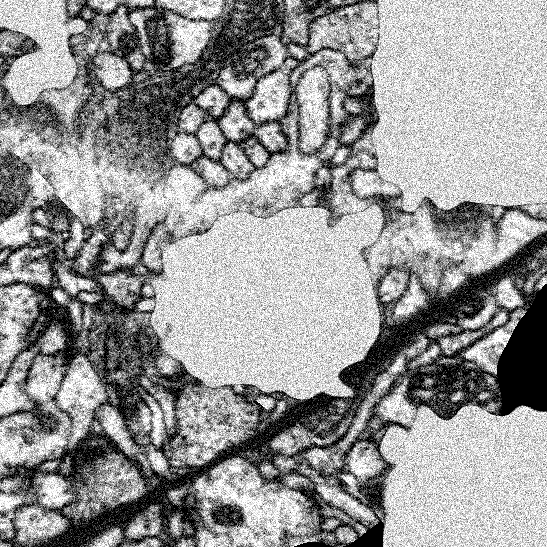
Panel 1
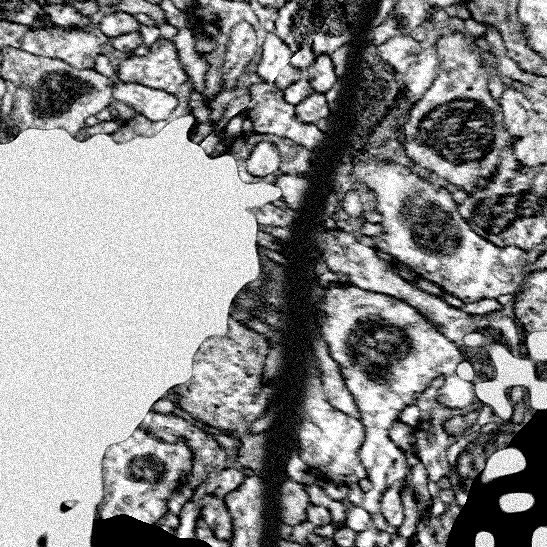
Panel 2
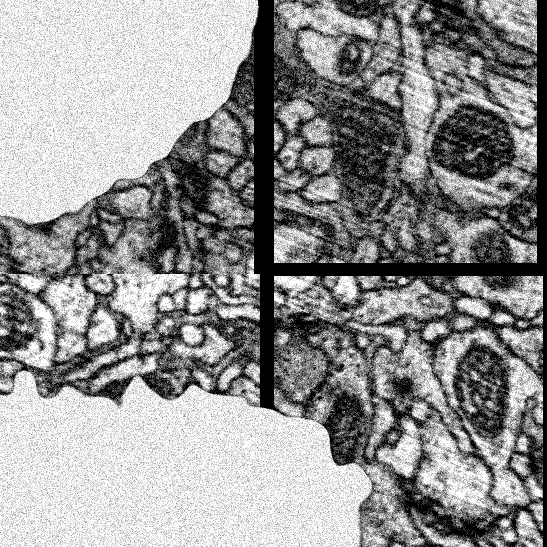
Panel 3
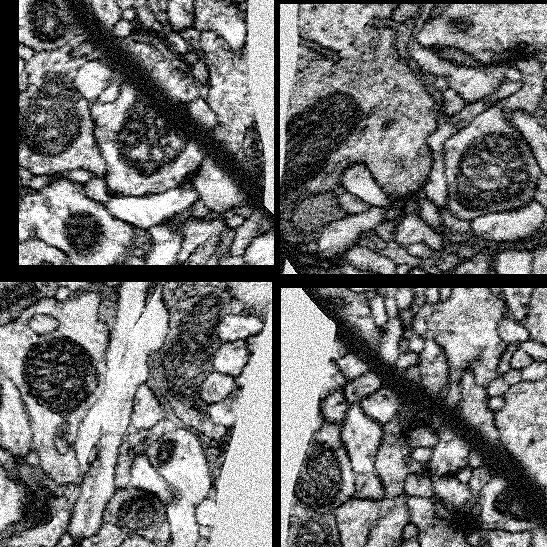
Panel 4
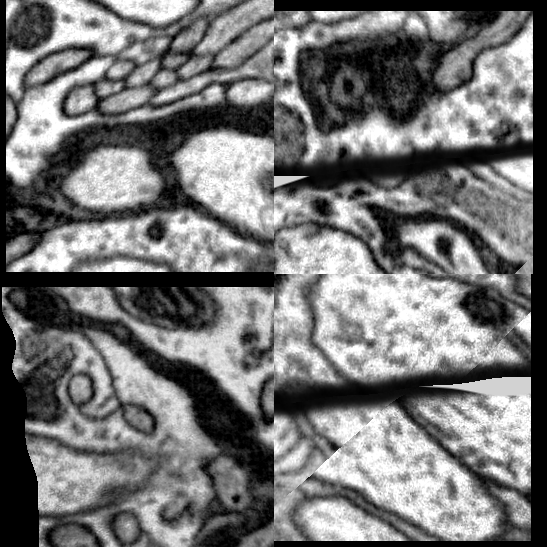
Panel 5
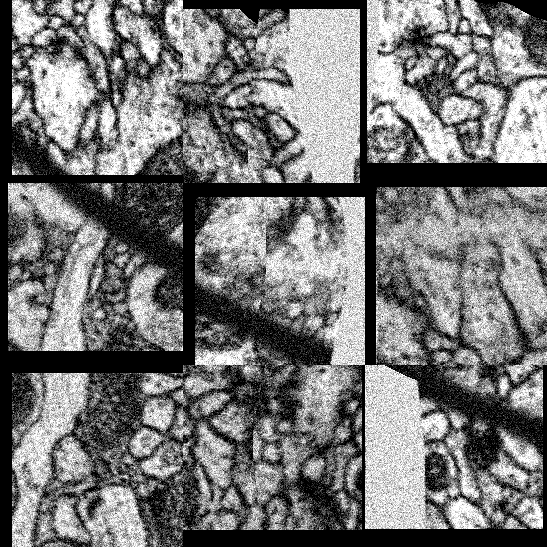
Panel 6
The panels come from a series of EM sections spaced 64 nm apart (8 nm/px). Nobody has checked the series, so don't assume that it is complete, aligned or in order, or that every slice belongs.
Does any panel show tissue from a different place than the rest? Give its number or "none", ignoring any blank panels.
5

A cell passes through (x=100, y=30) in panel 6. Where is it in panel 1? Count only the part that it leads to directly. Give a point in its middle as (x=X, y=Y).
(x=1, y=525)

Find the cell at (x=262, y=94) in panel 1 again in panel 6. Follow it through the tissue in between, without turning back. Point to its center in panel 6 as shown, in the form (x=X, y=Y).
(x=216, y=455)

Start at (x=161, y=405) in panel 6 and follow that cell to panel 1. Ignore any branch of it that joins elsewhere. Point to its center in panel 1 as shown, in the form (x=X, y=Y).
(x=184, y=148)

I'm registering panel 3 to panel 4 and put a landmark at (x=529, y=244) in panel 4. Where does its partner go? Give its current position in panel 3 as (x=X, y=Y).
(x=95, y=360)

